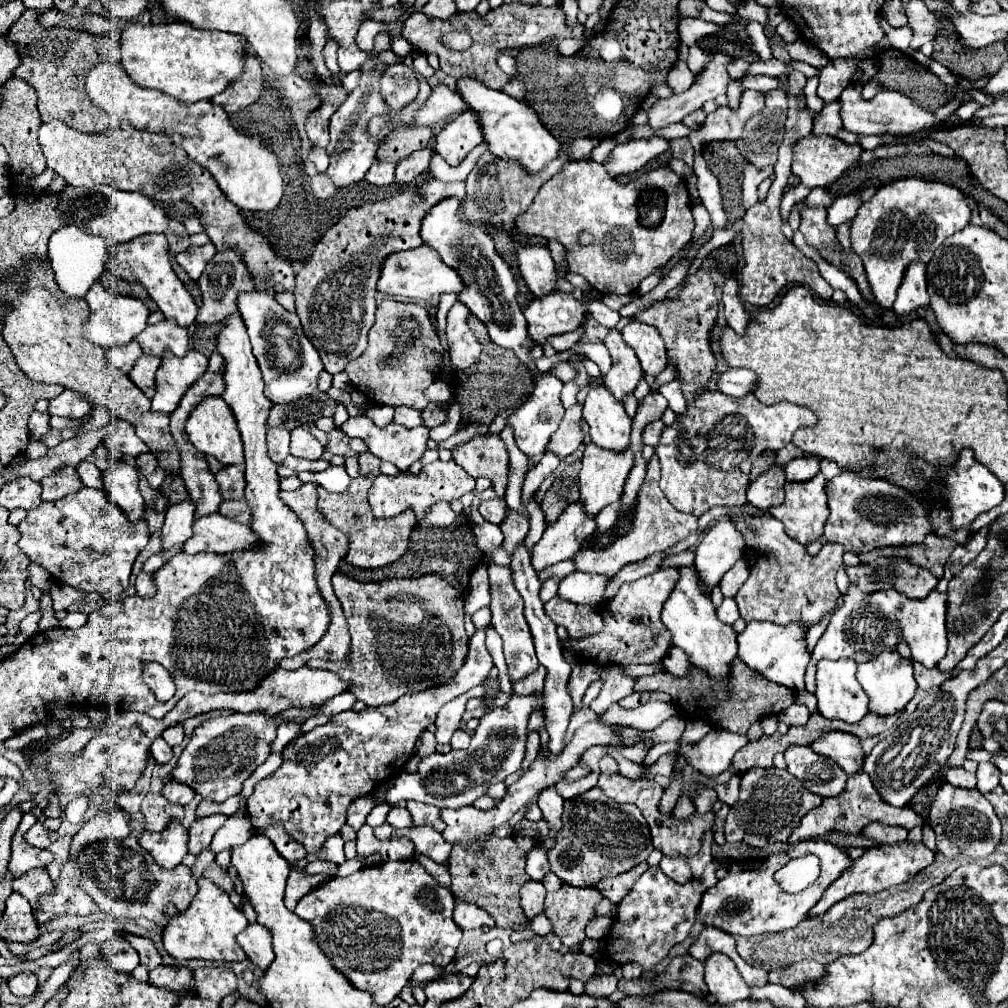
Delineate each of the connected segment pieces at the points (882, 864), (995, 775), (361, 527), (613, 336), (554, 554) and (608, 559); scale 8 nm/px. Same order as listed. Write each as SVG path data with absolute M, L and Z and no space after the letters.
M899 844L899 846L875 846L865 850L865 854L857 860L853 860L853 864L841 872L841 876L825 890L825 894L821 896L821 900L811 908L809 918L817 918L823 916L833 904L853 896L853 894L877 894L881 890L887 890L891 886L897 884L905 884L909 882L913 876L917 876L923 868L927 868L933 862L933 852L925 846L925 844Z
M981 762L977 768L977 790L981 794L991 792L999 784L999 772L989 762Z
M359 456L359 466L361 466L361 472L365 472L365 476L359 476L355 480L355 488L349 488L349 492L345 494L331 494L331 492L325 492L321 486L317 486L321 514L333 526L349 532L351 536L351 546L345 556L345 562L349 562L351 566L359 566L359 568L381 568L381 566L387 566L399 560L407 552L409 534L415 528L413 512L403 512L401 516L391 518L391 520L383 520L383 518L379 520L373 516L369 502L367 502L367 492L379 474L379 462L381 462L379 458L371 460L371 458Z
M611 330L605 338L605 346L609 348L613 358L611 370L605 374L605 388L613 394L617 402L623 404L623 398L635 392L643 370L635 352L621 340L621 332Z
M579 504L565 508L557 524L547 526L543 538L533 546L531 566L541 572L557 562L569 560L581 548L583 540L595 530L595 520L585 516Z
M653 454L653 458L649 460L649 468L647 468L647 476L645 482L641 486L637 504L635 504L635 518L633 518L633 530L627 536L621 536L619 540L615 540L613 544L609 544L603 550L591 550L591 548L583 548L581 552L577 552L577 556L573 558L577 562L577 570L581 572L591 572L591 574L607 574L607 576L615 576L619 568L631 564L631 562L639 562L649 558L655 552L661 552L665 548L669 548L671 544L683 540L685 536L693 534L697 530L697 518L677 512L663 496L661 488L659 488L659 478L661 478L661 464L659 464L659 456Z

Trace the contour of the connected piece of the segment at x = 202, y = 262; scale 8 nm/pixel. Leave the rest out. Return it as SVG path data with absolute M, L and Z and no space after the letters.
M209 242L207 246L191 246L187 252L183 254L177 254L177 262L183 266L183 270L193 278L193 280L199 280L199 276L203 274L207 262L215 256L215 248L213 244Z

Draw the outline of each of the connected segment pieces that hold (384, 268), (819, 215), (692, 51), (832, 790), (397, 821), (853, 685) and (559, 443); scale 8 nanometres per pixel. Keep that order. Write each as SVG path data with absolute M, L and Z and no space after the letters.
M411 248L403 252L389 254L381 264L381 274L377 280L377 290L387 296L405 296L411 300L429 300L435 294L453 292L457 294L461 290L461 278L453 268L449 268L435 252L429 252L429 248Z
M799 206L801 214L801 226L799 230L803 232L805 240L819 248L817 252L823 256L823 252L835 252L835 228L827 224L827 210L825 208L809 208L809 206Z
M697 45L689 47L689 54L686 63L689 69L698 74L713 59L713 54L705 54Z
M791 746L785 752L787 770L821 798L839 796L845 788L847 774L829 758L815 754L809 746Z
M393 808L387 814L387 824L393 828L409 828L409 812L407 808Z
M851 658L819 660L817 662L817 712L829 720L843 720L857 724L867 714L867 694L855 678L857 664Z
M577 402L575 406L567 408L561 426L555 430L553 440L549 440L549 450L553 450L561 460L565 460L567 456L571 456L579 444L583 442L583 432L581 432L581 404Z

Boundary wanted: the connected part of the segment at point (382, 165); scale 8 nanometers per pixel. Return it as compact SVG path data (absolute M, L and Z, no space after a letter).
M375 162L373 168L369 168L369 172L365 174L365 182L375 184L375 186L389 186L393 182L395 176L395 164L391 162Z

